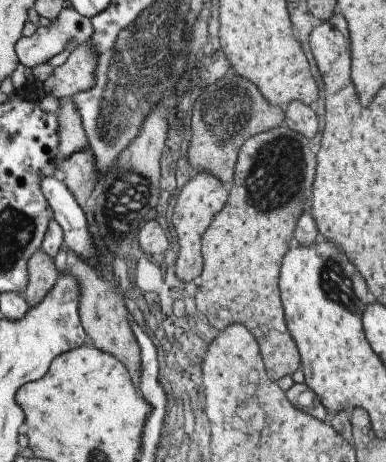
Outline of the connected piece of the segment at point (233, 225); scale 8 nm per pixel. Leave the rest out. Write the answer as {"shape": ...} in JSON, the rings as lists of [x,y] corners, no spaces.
{"shape":[[[285,125],[246,139],[238,149],[227,201],[200,239],[203,267],[194,308],[219,332],[231,324],[244,325],[256,339],[266,374],[275,382],[300,367],[297,347],[281,311],[277,271],[315,179],[315,155],[307,141]]]}

